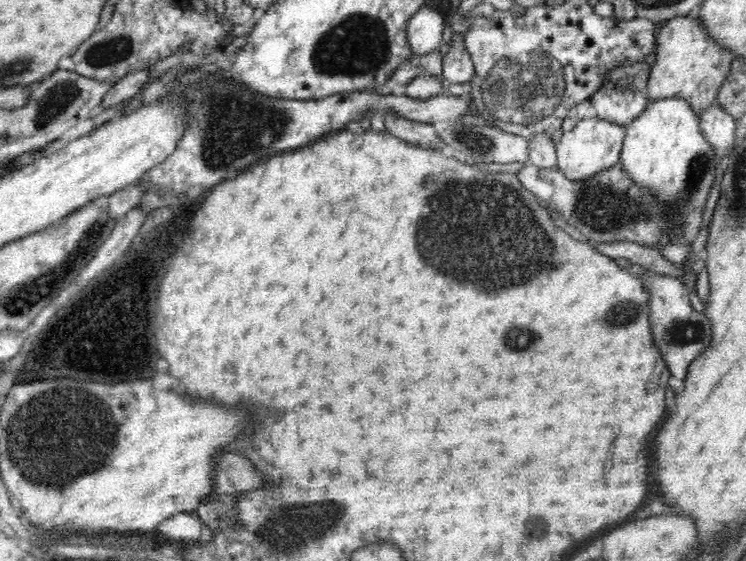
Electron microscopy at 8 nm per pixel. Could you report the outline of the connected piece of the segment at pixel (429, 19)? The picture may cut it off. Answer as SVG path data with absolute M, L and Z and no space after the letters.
M423 6L408 22L407 41L415 56L427 57L442 44L444 18L442 14Z

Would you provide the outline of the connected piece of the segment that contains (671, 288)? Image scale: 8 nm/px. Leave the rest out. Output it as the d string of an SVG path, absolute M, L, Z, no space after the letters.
M648 270L647 276L639 276L638 280L644 285L644 291L648 293L646 303L650 307L650 336L654 340L654 346L662 354L672 380L672 388L682 388L682 380L686 378L686 368L690 362L710 344L712 340L712 329L708 317L700 311L694 309L690 303L688 295L688 286L683 281L683 275L670 276L654 273L654 270Z

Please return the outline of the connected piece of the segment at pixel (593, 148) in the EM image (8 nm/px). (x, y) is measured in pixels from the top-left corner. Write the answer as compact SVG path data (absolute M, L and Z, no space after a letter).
M598 117L582 119L572 130L563 132L560 141L555 145L558 170L572 182L580 182L599 172L608 170L618 163L622 142L626 135L626 125L608 123Z

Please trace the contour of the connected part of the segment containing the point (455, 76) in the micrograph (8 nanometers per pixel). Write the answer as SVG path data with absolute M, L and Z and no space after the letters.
M454 36L449 51L443 56L443 78L446 83L468 82L474 76L475 67L470 53L464 47L463 36Z

